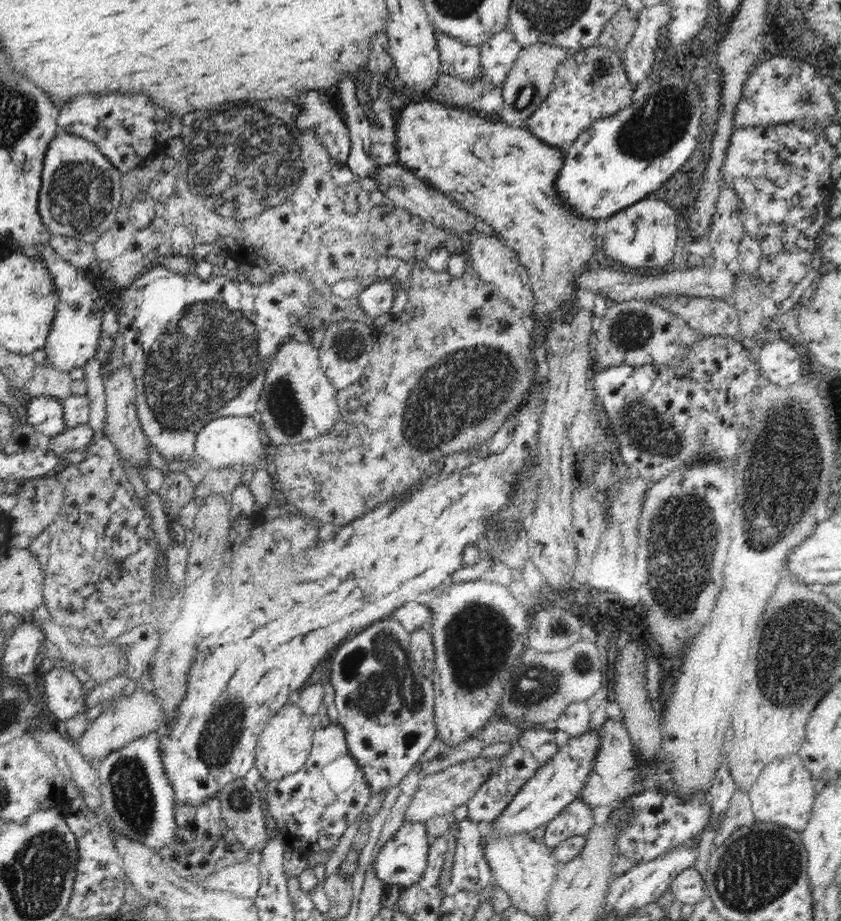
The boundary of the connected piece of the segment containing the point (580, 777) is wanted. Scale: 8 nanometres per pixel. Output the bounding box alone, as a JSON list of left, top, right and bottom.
[495,710,609,834]

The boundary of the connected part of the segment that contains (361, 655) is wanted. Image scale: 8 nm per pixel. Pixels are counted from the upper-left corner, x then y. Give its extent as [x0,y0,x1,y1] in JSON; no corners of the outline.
[326,617,437,802]

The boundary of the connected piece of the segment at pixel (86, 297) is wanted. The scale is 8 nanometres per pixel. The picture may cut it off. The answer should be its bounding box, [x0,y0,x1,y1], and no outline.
[30,243,105,375]

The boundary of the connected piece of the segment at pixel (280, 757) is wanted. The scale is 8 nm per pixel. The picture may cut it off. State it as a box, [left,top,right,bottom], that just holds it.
[253,701,318,784]

